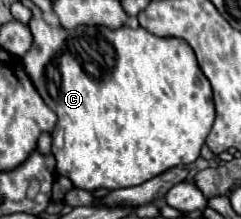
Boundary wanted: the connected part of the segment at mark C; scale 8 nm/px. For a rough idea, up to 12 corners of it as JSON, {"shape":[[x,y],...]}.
{"shape":[[33,17],[23,67],[75,187],[189,165],[215,121],[185,39]]}

